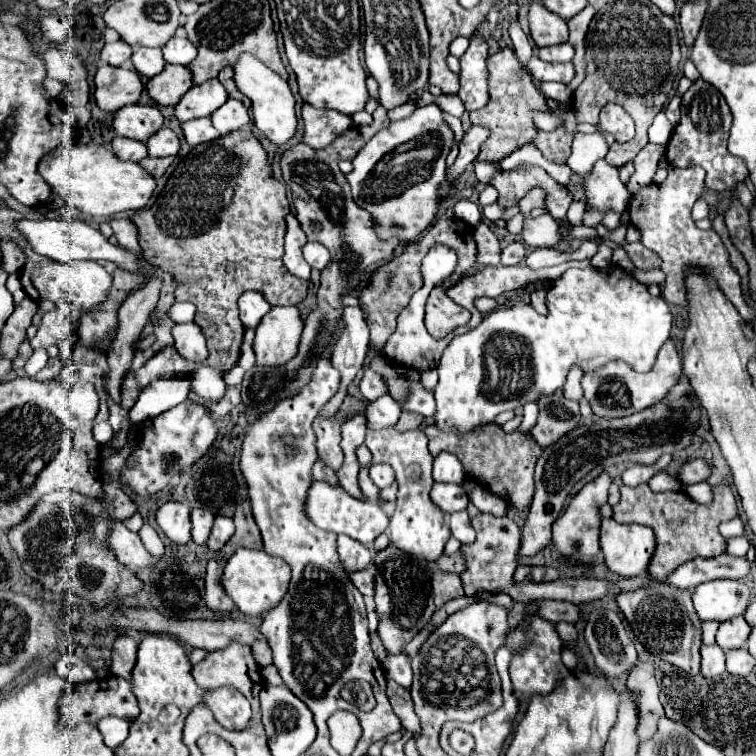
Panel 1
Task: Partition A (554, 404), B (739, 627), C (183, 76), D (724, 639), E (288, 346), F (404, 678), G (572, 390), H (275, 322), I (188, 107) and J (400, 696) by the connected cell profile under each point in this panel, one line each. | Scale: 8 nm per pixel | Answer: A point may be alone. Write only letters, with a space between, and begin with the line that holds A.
A
B D
C
E H
F
G
I
J

